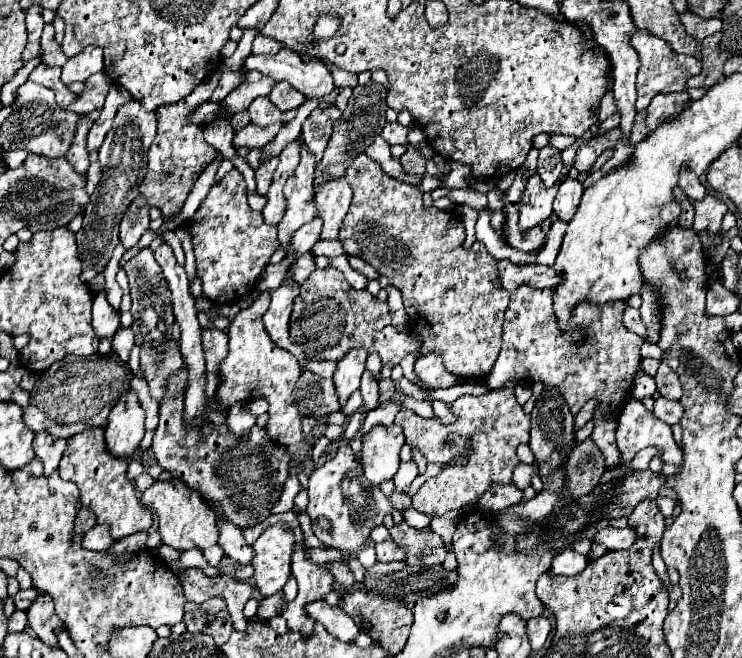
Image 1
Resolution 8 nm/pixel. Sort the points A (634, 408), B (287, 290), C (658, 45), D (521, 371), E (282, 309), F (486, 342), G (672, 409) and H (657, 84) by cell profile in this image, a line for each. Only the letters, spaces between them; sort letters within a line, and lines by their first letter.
A
B E
C H
D
F
G

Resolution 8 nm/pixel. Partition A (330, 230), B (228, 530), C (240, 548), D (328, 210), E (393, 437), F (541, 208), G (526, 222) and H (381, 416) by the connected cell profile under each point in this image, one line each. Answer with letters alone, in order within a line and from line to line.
A D
B C
E
F G
H

